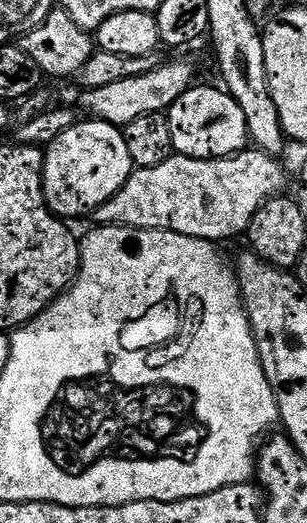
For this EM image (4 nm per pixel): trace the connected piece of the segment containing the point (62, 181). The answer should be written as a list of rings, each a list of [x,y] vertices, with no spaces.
[[[75,121],[74,126],[68,128],[68,132],[60,132],[60,136],[56,136],[56,140],[52,140],[44,150],[46,163],[42,169],[42,191],[46,194],[46,207],[63,220],[78,218],[81,214],[93,215],[99,206],[103,206],[120,192],[120,188],[124,188],[124,184],[136,169],[128,152],[125,133],[111,122],[89,121]]]

